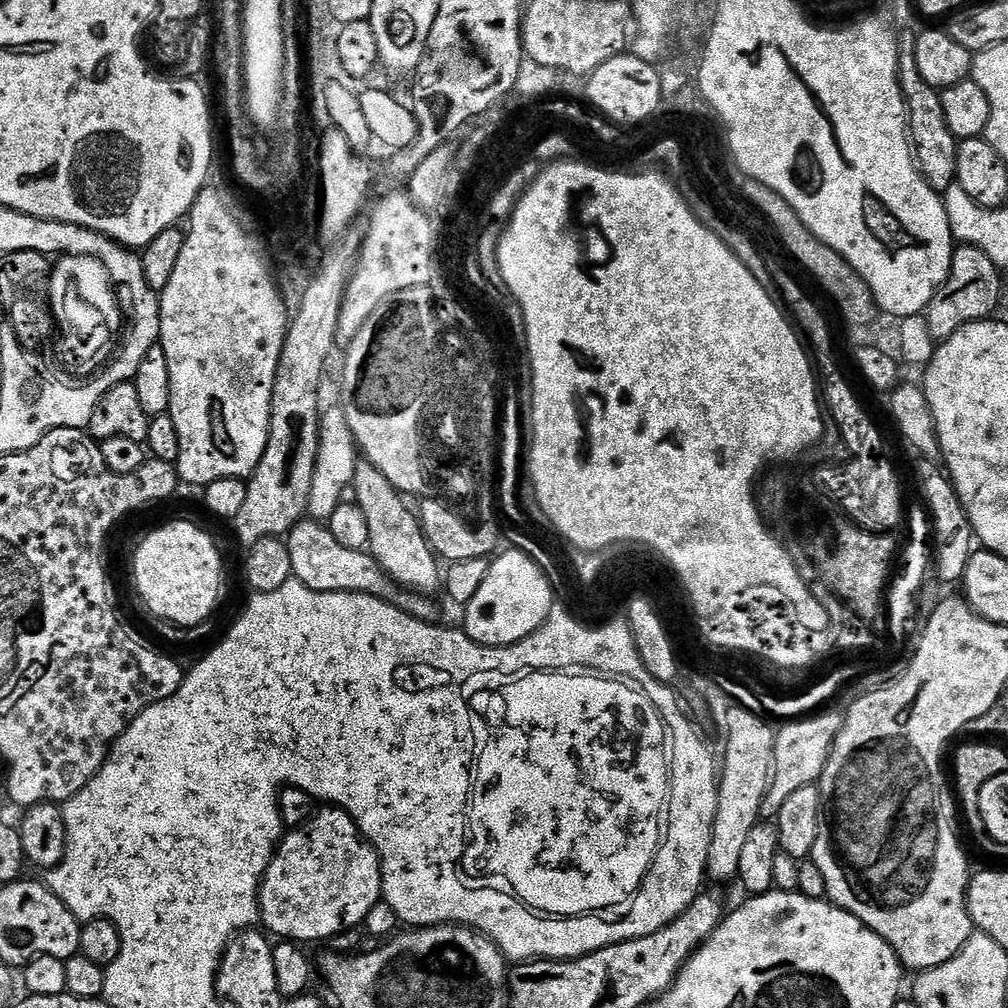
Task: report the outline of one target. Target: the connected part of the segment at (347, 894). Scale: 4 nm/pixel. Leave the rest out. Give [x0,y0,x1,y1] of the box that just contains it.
[260,806,382,942]

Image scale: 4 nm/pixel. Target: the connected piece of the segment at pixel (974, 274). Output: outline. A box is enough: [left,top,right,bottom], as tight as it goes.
[923,244,1001,341]

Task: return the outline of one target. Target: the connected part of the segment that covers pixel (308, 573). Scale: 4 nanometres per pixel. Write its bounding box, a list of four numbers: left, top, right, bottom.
[286,518,438,623]

